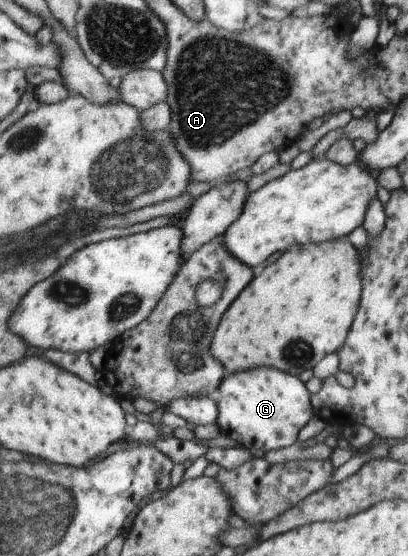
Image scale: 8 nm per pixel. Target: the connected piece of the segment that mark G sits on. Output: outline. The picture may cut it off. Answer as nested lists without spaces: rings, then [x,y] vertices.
[[[258,367],[247,371],[228,373],[220,381],[218,390],[221,398],[217,402],[219,415],[217,424],[222,433],[238,442],[240,448],[262,449],[265,453],[273,448],[284,448],[296,444],[298,432],[308,424],[308,420],[315,414],[310,404],[311,394],[305,383],[296,376],[290,376],[288,372],[280,372],[276,368]]]

